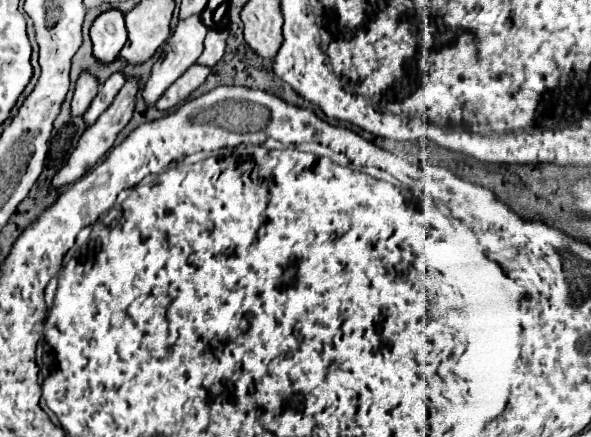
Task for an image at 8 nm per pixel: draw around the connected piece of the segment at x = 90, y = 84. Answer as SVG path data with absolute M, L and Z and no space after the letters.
M82 74L76 82L76 92L72 98L72 116L82 116L96 94L98 94L98 80L90 74Z

